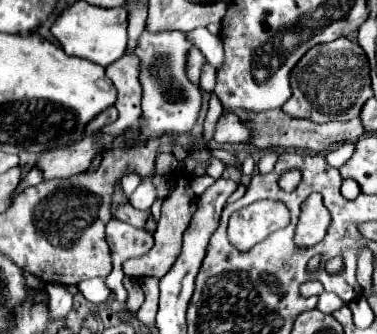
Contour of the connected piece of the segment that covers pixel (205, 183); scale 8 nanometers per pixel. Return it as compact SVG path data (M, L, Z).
M195 175L193 179L191 179L191 189L195 191L195 195L199 197L209 185L213 185L215 183L215 179L213 177L209 177L209 175Z

